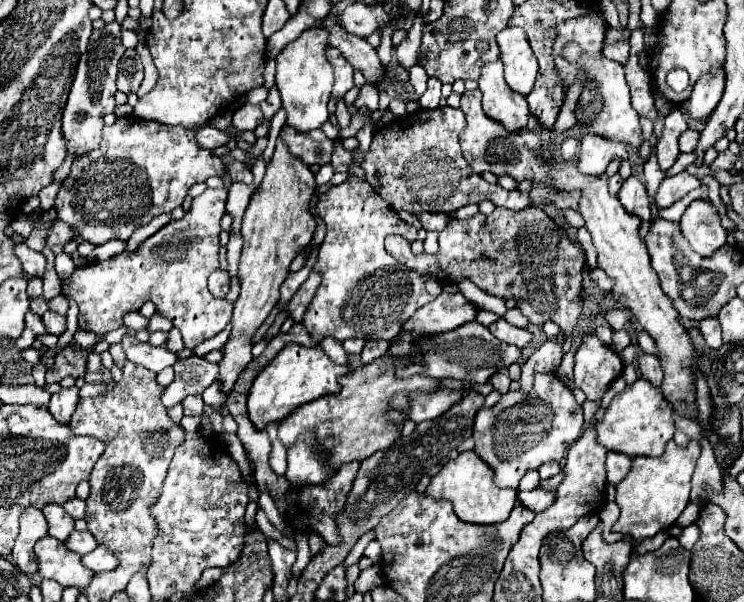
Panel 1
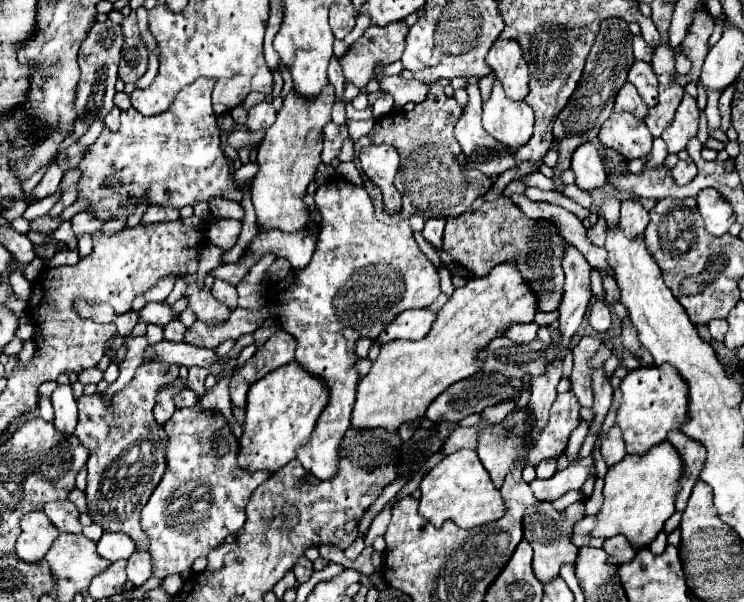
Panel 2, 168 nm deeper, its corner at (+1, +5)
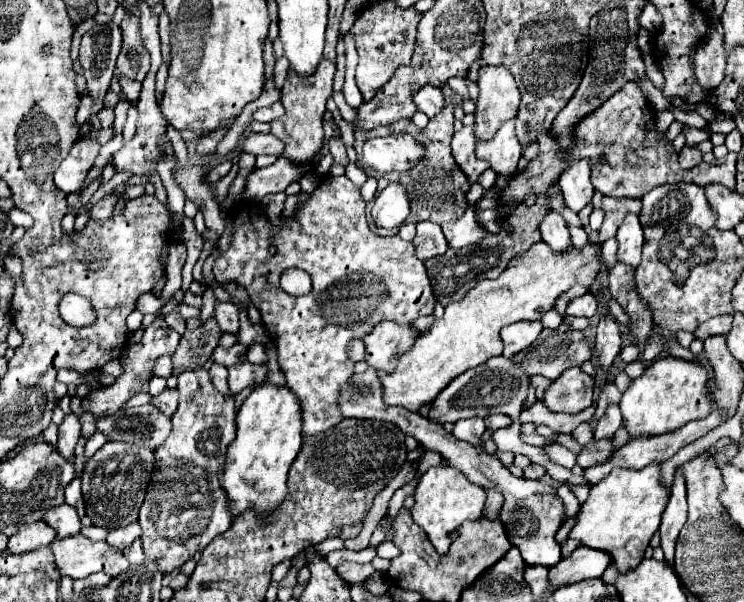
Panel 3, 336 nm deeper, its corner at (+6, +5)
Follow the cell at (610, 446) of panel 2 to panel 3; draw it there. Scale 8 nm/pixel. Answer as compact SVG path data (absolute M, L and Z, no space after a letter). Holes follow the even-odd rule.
M610 403L606 407L606 413L598 419L598 427L594 431L594 437L596 439L606 439L606 437L612 437L618 427L622 425L622 415L620 415L620 407L618 403Z

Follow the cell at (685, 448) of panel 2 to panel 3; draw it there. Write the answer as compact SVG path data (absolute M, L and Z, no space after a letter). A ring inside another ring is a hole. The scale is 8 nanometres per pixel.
M676 473L674 485L672 485L672 495L670 495L670 501L666 505L666 511L664 511L662 523L660 523L660 535L662 535L660 547L664 551L664 563L668 563L670 567L674 565L674 545L676 545L680 529L686 523L686 517L688 517L686 485L684 485L684 477L680 473Z

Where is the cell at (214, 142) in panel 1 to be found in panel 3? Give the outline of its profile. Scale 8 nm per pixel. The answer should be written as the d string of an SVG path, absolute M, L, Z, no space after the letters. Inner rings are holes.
M250 133L244 143L242 149L254 155L274 155L280 157L284 153L284 141L276 139L274 135L262 135L262 133Z

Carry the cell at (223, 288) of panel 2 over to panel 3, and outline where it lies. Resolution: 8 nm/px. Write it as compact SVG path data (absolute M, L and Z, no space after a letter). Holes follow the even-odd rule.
M220 303L220 305L216 305L214 317L216 317L216 321L218 321L218 327L220 327L224 333L232 333L232 335L238 333L238 329L240 329L240 319L238 319L238 309L236 309L236 305L232 305L232 303Z

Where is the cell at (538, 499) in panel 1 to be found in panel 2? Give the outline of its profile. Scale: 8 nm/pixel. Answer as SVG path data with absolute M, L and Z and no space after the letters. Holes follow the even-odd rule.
M591 457L571 463L567 469L557 471L553 477L549 477L545 481L533 479L529 483L529 487L533 489L533 493L539 501L555 501L571 489L581 489L581 485L585 483L589 473L595 473L595 465L593 465Z

